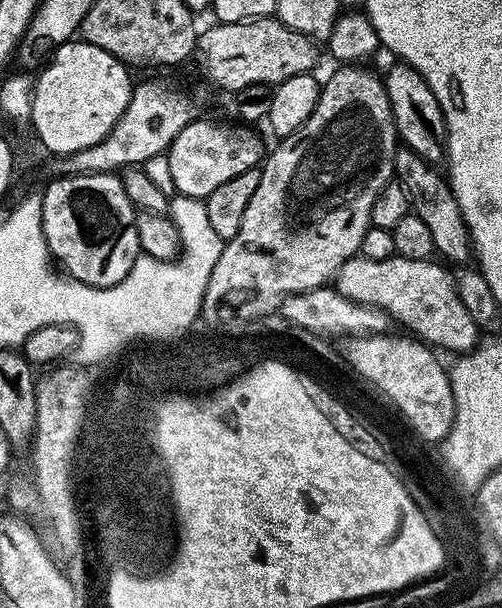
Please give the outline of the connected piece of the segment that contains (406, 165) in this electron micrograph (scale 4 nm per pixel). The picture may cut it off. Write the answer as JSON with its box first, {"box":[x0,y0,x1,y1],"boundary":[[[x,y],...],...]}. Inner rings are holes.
{"box":[394,149,473,265],"boundary":[[[407,149],[397,150],[394,160],[394,179],[406,193],[411,214],[423,221],[434,237],[434,245],[439,254],[444,254],[452,265],[464,265],[473,258],[472,234],[468,232],[462,209],[452,192],[452,184],[447,178],[439,175],[437,168],[423,160],[417,153]]]}

